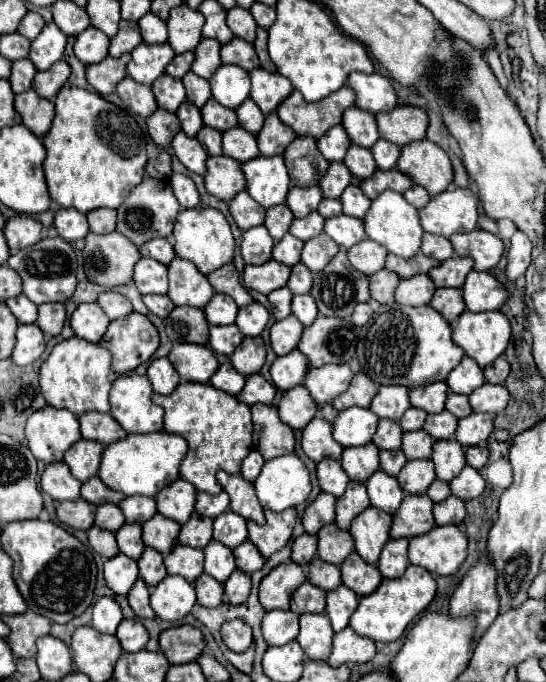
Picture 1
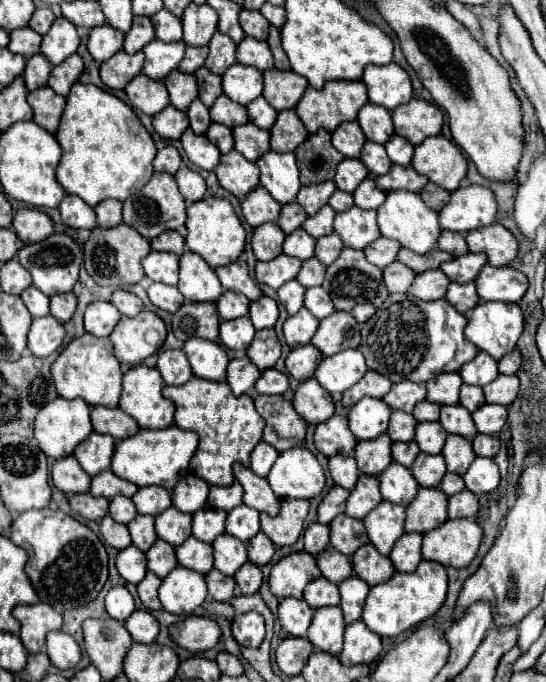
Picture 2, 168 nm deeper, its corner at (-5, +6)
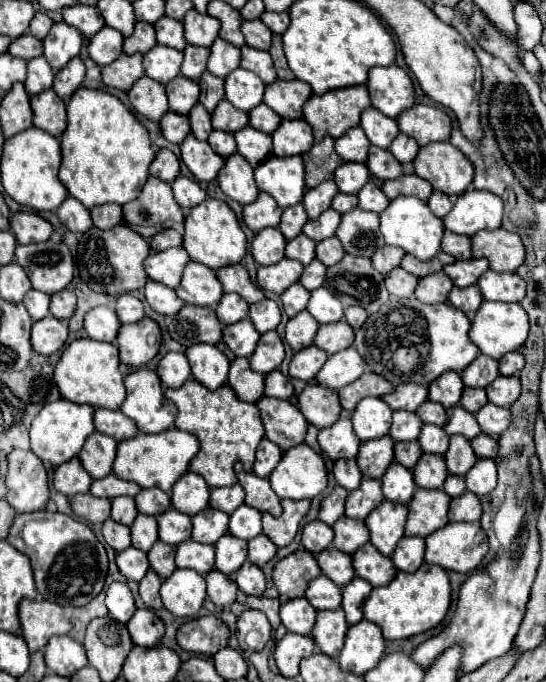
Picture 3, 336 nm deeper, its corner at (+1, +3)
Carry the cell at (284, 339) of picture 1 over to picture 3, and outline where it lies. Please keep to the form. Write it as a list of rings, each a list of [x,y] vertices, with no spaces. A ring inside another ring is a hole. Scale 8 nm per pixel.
[[[301,311],[287,321],[285,339],[293,347],[293,351],[301,351],[313,343],[317,329],[319,329],[319,323],[311,317],[311,313]]]

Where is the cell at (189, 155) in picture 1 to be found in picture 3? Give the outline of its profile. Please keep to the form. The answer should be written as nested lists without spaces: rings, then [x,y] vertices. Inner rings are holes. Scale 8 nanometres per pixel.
[[[187,135],[181,143],[181,159],[199,181],[213,181],[225,165],[225,159],[219,157],[207,141],[197,141],[193,135]]]

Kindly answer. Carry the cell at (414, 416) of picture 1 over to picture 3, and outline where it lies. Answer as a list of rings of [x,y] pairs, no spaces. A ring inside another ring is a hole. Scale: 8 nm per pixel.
[[[425,401],[415,413],[419,415],[423,423],[425,421],[445,421],[445,407],[435,401]]]

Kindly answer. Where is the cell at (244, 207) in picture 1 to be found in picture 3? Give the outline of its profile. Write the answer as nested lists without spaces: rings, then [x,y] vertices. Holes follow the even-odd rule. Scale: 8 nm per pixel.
[[[259,193],[259,197],[243,207],[243,221],[251,231],[261,231],[265,227],[277,227],[281,221],[283,209],[277,207],[269,193]]]

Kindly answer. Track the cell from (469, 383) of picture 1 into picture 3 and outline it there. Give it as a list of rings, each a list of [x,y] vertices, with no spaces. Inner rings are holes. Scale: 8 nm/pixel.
[[[479,355],[467,369],[461,371],[463,383],[467,387],[487,387],[499,375],[497,365],[499,365],[497,359],[489,355]]]

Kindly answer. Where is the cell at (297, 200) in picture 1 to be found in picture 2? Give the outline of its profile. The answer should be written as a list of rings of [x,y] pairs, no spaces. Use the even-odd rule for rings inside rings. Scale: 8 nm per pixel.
[[[323,182],[323,184],[315,184],[315,186],[301,186],[299,194],[297,194],[297,202],[305,208],[305,212],[311,216],[315,214],[321,206],[327,204],[329,196],[333,194],[335,184],[333,182]]]

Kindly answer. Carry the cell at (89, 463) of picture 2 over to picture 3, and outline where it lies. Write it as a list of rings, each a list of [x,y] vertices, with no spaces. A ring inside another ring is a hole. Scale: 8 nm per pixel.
[[[95,431],[91,433],[91,437],[87,437],[79,453],[79,459],[93,479],[101,479],[113,471],[115,453],[117,453],[117,441],[113,437]]]

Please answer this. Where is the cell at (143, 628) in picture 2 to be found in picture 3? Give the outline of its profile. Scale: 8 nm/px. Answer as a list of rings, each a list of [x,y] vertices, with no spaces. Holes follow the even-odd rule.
[[[137,609],[131,621],[127,623],[127,629],[135,645],[153,647],[161,641],[165,633],[165,623],[151,609]]]

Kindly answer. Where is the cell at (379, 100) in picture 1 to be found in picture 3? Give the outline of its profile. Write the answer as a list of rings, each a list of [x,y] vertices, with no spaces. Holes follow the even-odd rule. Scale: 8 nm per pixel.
[[[397,65],[373,67],[369,71],[371,105],[389,117],[399,117],[415,103],[415,89],[411,77]]]

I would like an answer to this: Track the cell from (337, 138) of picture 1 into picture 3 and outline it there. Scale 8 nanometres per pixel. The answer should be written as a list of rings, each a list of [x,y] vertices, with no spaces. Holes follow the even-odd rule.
[[[353,127],[345,133],[345,137],[339,137],[335,141],[335,151],[341,155],[343,161],[359,161],[365,163],[365,159],[369,153],[369,139],[365,135],[365,131],[361,127]]]

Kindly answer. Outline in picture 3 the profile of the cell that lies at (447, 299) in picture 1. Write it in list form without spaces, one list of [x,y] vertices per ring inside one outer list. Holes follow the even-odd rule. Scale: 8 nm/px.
[[[469,285],[465,289],[453,287],[449,293],[449,301],[463,313],[475,313],[479,309],[483,297],[481,297],[481,289],[477,289],[477,285]]]

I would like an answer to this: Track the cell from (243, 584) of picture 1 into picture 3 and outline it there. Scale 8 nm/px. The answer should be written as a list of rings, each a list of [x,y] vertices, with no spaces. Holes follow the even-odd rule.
[[[245,561],[241,569],[235,573],[235,581],[239,589],[247,595],[263,595],[265,591],[265,575],[261,567],[253,565],[251,561]]]

